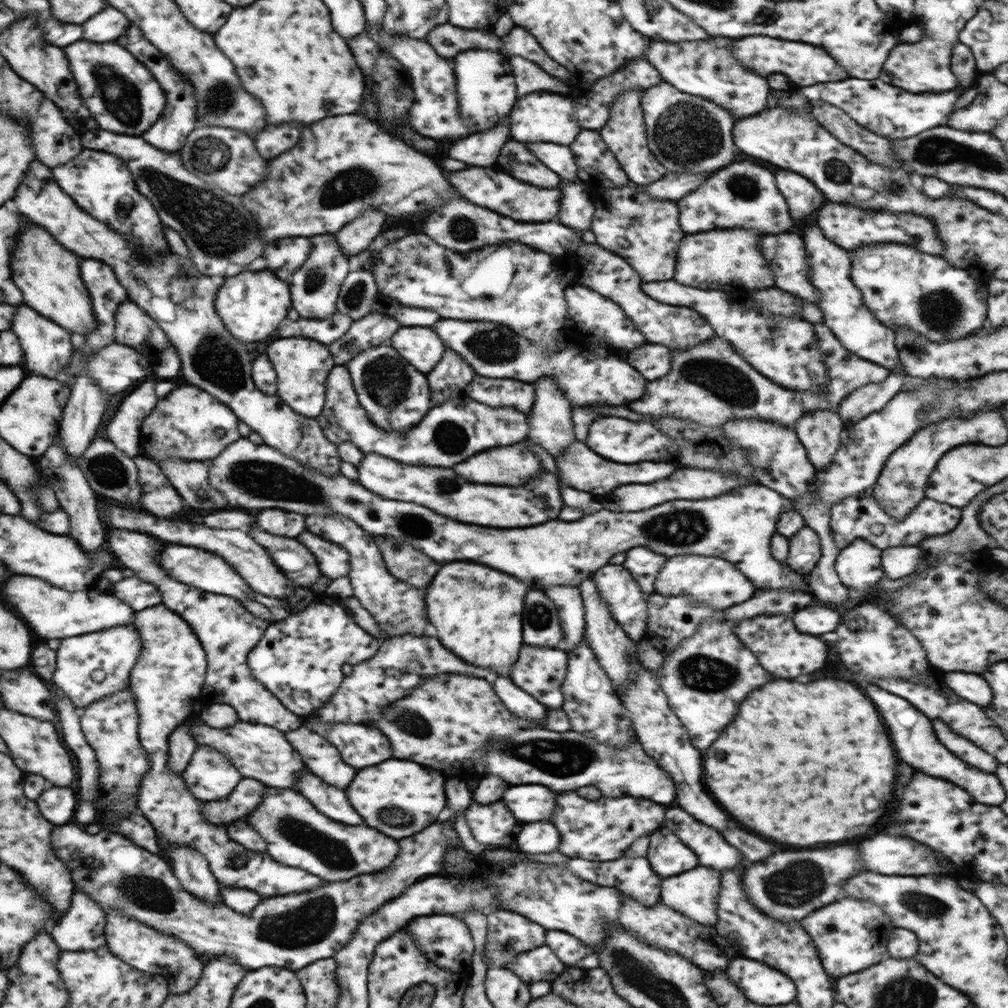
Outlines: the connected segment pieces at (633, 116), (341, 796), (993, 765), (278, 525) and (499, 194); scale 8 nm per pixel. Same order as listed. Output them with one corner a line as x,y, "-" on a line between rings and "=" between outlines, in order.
628,89
616,96
612,107
610,107
610,117
604,123
604,127
599,130
602,140
615,154
618,164
626,172
630,184
634,185
652,184
666,174
666,168
656,160
648,146
646,125
641,107
641,93
638,89
=
306,770
299,779
298,787
295,790
304,795
324,816
333,821
348,824
348,826
360,826
364,820
356,810
352,810
344,790
338,790
320,778
=
932,720
932,726
938,741
969,766
972,764
984,772
996,772
998,762
994,756
990,756
984,749
978,748
970,740
953,732
952,728
949,728
949,725
942,720
=
262,509
256,516
256,524
262,530
276,536
298,536
306,531
304,515
281,509
=
467,166
465,169
448,172
450,183
456,190
472,204
494,210
498,214
506,214
508,218
522,220
522,222
545,223
557,220
558,210
560,210
560,198
562,190
560,188
536,188
532,184
520,182
512,178
510,174
504,174
500,170
492,168
478,168
478,166

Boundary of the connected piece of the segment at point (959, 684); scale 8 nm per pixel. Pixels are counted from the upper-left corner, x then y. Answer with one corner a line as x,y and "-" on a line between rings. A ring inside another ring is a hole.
948,672
946,684
962,698
986,708
993,697
991,686
981,675
976,676
972,672

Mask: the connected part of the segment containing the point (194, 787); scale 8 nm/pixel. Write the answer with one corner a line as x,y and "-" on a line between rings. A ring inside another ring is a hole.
197,746
187,769
183,771
183,778
188,790
206,802
225,800
244,777
222,751

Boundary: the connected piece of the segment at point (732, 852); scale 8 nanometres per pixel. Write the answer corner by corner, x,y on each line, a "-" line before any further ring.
668,808
664,826
672,830
688,848
696,852
698,862
702,866
712,867
722,872
732,870
745,862
742,854
734,846
730,846
722,838
722,834
698,822
682,808

